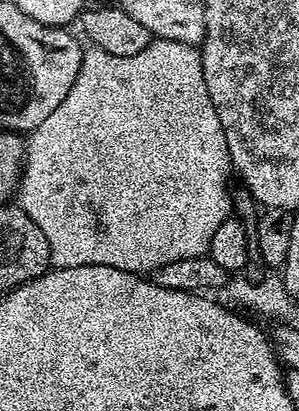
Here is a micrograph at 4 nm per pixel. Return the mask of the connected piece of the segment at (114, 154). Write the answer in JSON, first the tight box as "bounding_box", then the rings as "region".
{"bounding_box":[18,38,234,273],"region":[[[153,38],[151,45],[142,53],[134,53],[134,57],[114,57],[114,53],[106,49],[89,46],[84,51],[78,77],[74,77],[74,85],[70,85],[70,93],[66,93],[62,105],[58,105],[58,109],[54,109],[54,113],[50,113],[42,125],[32,130],[27,139],[26,150],[22,155],[22,170],[18,176],[18,205],[46,236],[53,268],[110,265],[123,271],[154,273],[162,269],[162,265],[170,265],[170,261],[208,255],[210,241],[214,241],[218,225],[230,218],[232,197],[228,182],[234,179],[234,168],[222,121],[218,121],[216,106],[214,101],[210,101],[210,93],[206,89],[200,51],[196,47],[169,39]]]}

